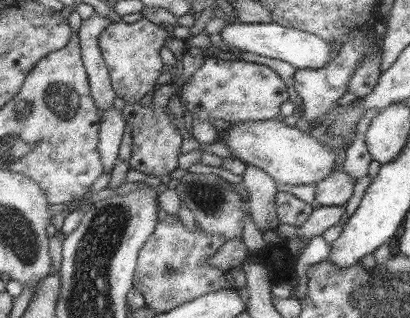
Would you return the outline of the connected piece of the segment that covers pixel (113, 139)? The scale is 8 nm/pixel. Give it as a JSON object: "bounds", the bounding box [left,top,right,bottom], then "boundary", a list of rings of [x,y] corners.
{"bounds":[99,109,126,174],"boundary":[[[117,109],[100,112],[99,151],[102,155],[104,174],[112,174],[118,161],[119,148],[126,128],[126,119]]]}

